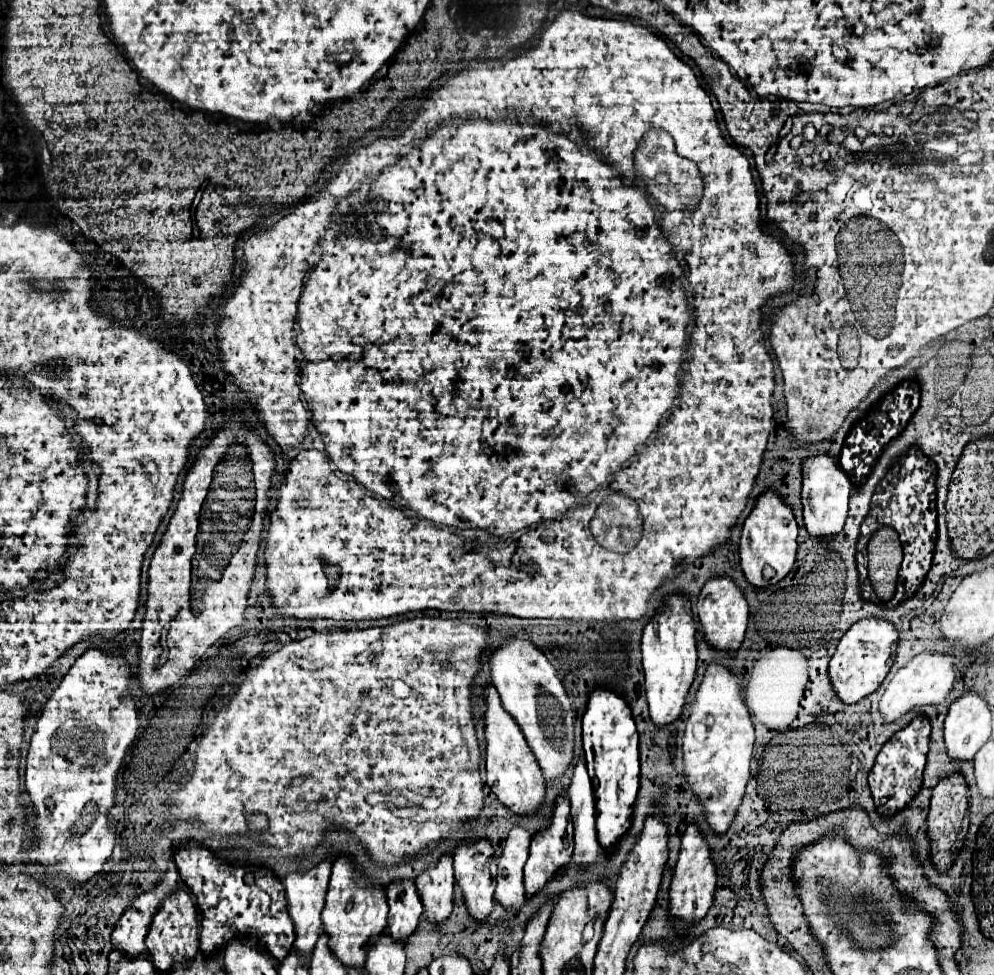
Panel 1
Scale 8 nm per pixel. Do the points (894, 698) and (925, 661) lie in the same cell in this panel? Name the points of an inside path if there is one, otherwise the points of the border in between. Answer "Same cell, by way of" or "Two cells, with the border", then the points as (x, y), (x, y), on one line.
Same cell, by way of (914, 685)

